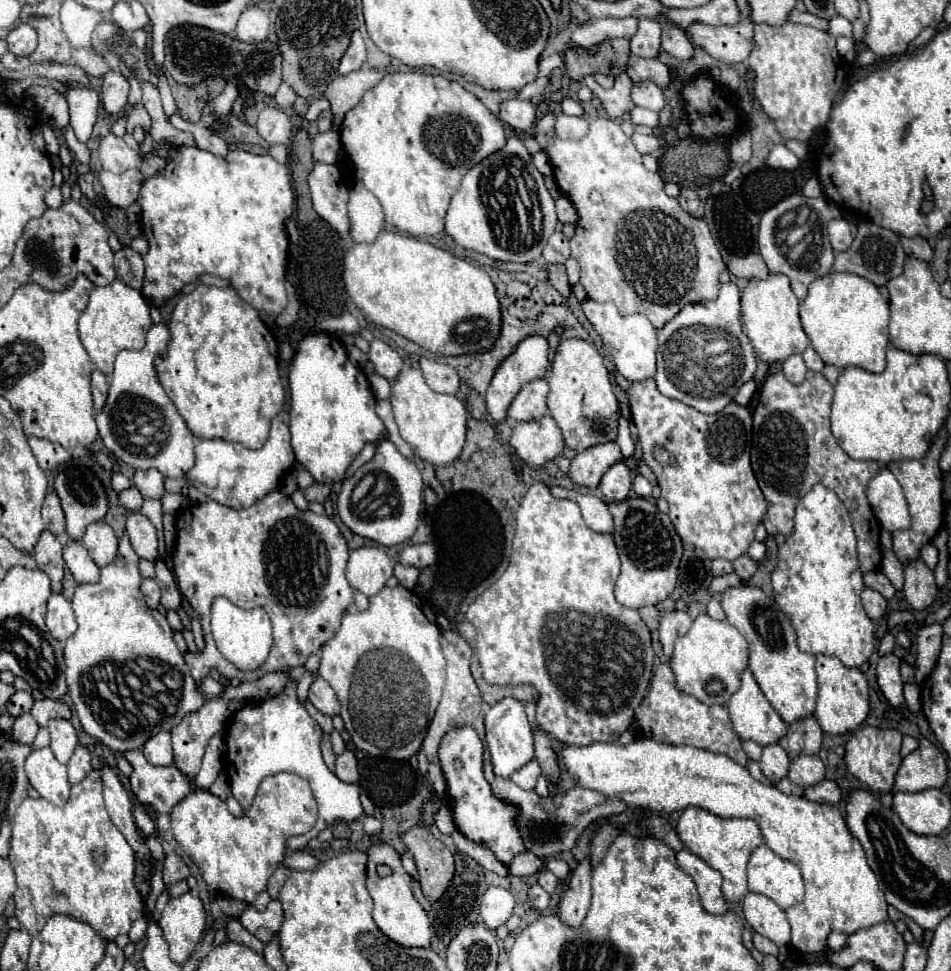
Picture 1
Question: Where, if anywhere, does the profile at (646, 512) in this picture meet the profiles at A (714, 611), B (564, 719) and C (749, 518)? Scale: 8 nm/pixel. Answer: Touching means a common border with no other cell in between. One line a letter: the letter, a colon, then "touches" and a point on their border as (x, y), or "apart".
A: apart
B: touches (618, 577)
C: touches (675, 530)

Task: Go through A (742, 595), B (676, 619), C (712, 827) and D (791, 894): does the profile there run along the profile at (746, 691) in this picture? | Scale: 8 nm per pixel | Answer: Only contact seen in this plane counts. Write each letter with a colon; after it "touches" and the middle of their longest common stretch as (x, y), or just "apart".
A: touches (766, 697)
B: apart
C: apart
D: apart

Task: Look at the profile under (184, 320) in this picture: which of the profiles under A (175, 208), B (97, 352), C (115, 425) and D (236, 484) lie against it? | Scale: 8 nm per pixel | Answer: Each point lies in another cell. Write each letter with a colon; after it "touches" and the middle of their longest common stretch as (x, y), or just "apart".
A: touches (244, 299)
B: apart
C: touches (164, 389)
D: touches (241, 442)

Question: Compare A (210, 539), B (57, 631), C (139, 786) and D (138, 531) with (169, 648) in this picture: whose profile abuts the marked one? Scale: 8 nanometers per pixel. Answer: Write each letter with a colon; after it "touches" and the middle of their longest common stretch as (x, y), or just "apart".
A: touches (190, 671)
B: touches (75, 619)
C: touches (132, 749)
D: touches (132, 544)

